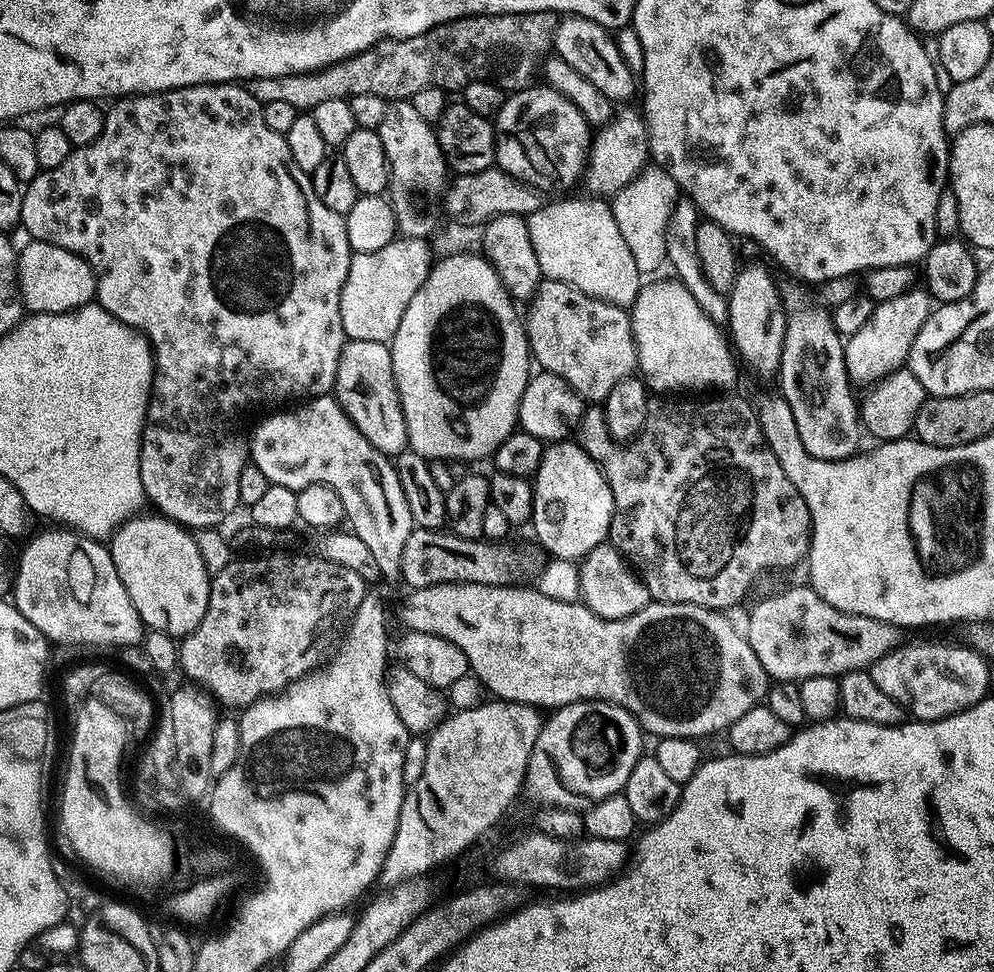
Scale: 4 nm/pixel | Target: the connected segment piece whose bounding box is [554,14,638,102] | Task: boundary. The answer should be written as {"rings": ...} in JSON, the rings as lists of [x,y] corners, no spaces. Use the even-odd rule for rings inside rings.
{"rings":[[[565,15],[557,23],[554,37],[555,55],[561,56],[565,64],[574,66],[586,82],[591,82],[606,94],[606,98],[613,102],[628,102],[632,91],[637,91],[638,80],[631,70],[622,62],[622,54],[618,54],[613,33],[593,20],[587,20],[585,16]],[[620,100],[620,101],[619,101]]]}

